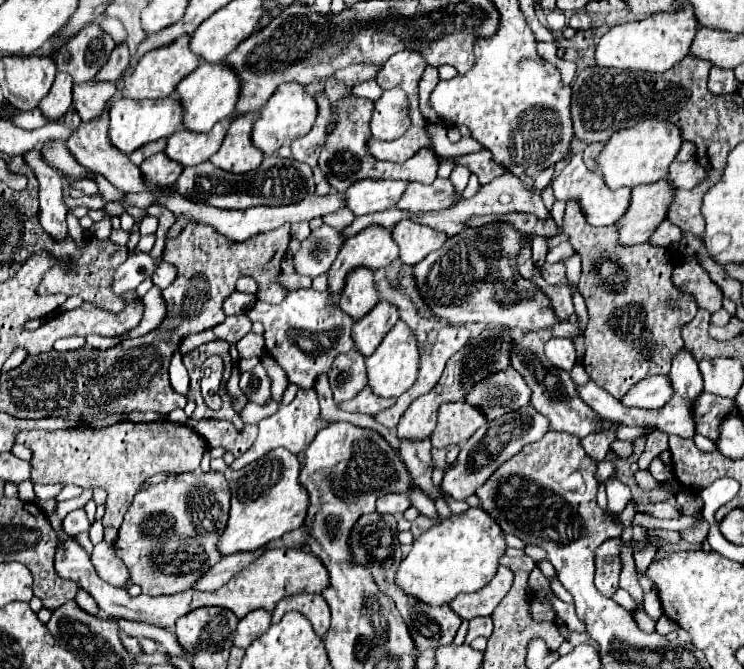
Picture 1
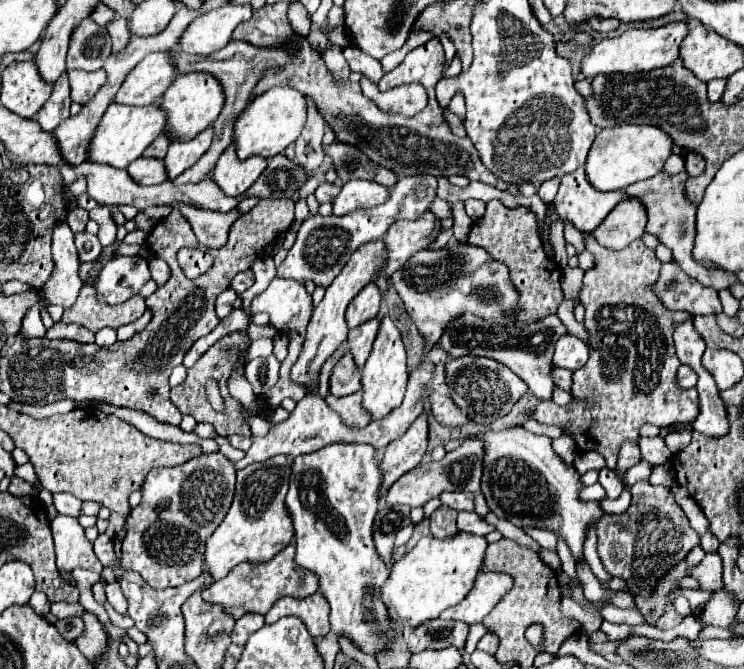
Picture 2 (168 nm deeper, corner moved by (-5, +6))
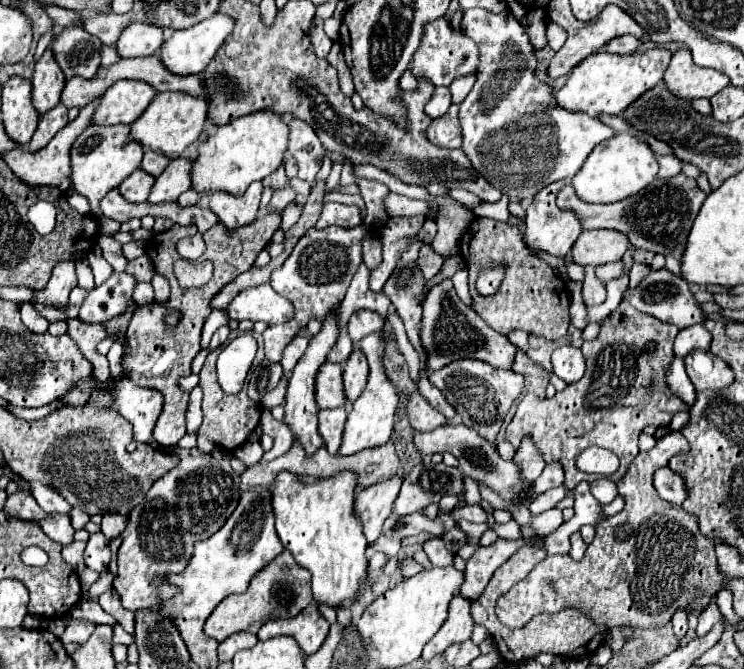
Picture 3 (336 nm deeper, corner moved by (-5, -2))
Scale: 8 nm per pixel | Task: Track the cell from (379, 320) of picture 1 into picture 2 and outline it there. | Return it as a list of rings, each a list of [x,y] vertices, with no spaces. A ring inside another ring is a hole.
[[[376,316],[370,322],[364,322],[362,326],[352,328],[348,332],[348,344],[350,344],[352,356],[354,356],[354,362],[358,364],[358,368],[362,368],[364,362],[368,360],[368,356],[370,356],[370,350],[372,350],[374,338],[376,338],[376,332],[380,328],[380,322],[382,322],[380,316]]]

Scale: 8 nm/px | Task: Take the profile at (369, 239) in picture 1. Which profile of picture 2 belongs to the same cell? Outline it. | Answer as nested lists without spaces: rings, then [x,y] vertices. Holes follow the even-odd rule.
[[[374,240],[368,242],[366,246],[360,246],[350,260],[346,262],[346,266],[342,268],[342,274],[338,274],[332,282],[330,288],[326,288],[326,296],[322,298],[322,302],[316,306],[312,320],[308,324],[308,332],[306,332],[306,342],[302,348],[302,354],[298,358],[298,362],[292,366],[292,380],[304,386],[310,386],[308,390],[316,390],[318,388],[318,372],[320,366],[324,364],[324,360],[346,340],[348,336],[348,322],[344,318],[346,306],[348,302],[376,276],[376,274],[384,274],[386,268],[386,246],[384,240]]]

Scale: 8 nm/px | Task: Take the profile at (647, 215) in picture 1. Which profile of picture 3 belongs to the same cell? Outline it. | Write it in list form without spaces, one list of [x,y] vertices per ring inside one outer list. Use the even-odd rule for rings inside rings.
[[[588,230],[578,236],[570,256],[580,266],[602,266],[618,262],[628,246],[628,238],[616,230]]]

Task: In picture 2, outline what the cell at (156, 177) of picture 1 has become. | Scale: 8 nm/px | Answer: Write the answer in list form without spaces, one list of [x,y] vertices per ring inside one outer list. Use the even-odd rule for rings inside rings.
[[[138,158],[128,168],[128,174],[138,184],[162,184],[166,180],[166,166],[160,158]]]

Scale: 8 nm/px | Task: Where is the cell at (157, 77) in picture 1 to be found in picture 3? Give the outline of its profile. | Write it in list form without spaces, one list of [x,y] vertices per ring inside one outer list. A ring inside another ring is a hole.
[[[120,80],[110,86],[92,114],[92,124],[132,124],[156,96],[146,82]]]

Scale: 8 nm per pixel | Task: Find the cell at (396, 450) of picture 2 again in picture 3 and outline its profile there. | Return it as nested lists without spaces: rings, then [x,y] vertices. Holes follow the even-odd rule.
[[[394,476],[392,480],[374,484],[356,494],[354,506],[358,510],[358,518],[362,522],[362,532],[368,540],[368,546],[372,546],[382,534],[382,524],[392,512],[392,504],[400,492],[400,484],[402,478]]]

